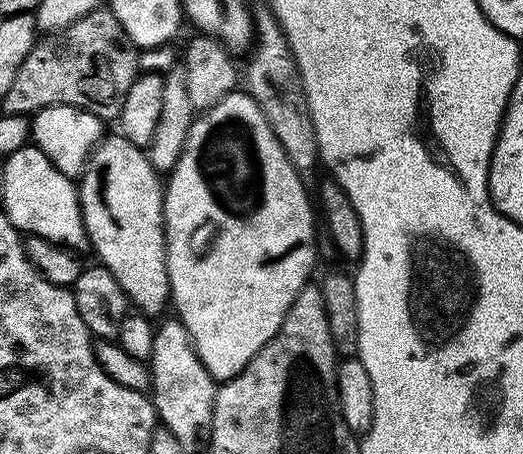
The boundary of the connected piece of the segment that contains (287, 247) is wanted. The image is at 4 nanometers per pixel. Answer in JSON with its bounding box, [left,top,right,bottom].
[164,90,318,381]

